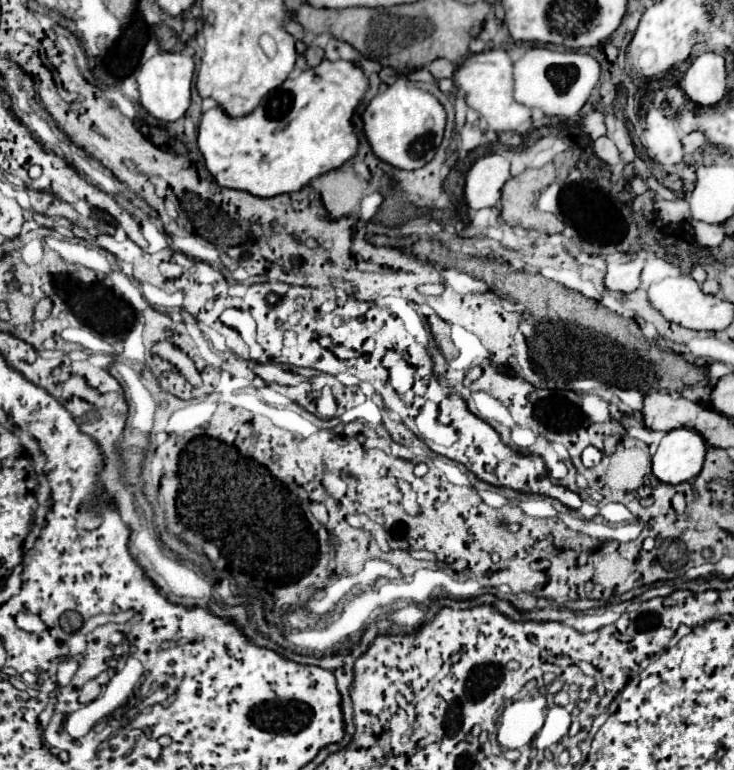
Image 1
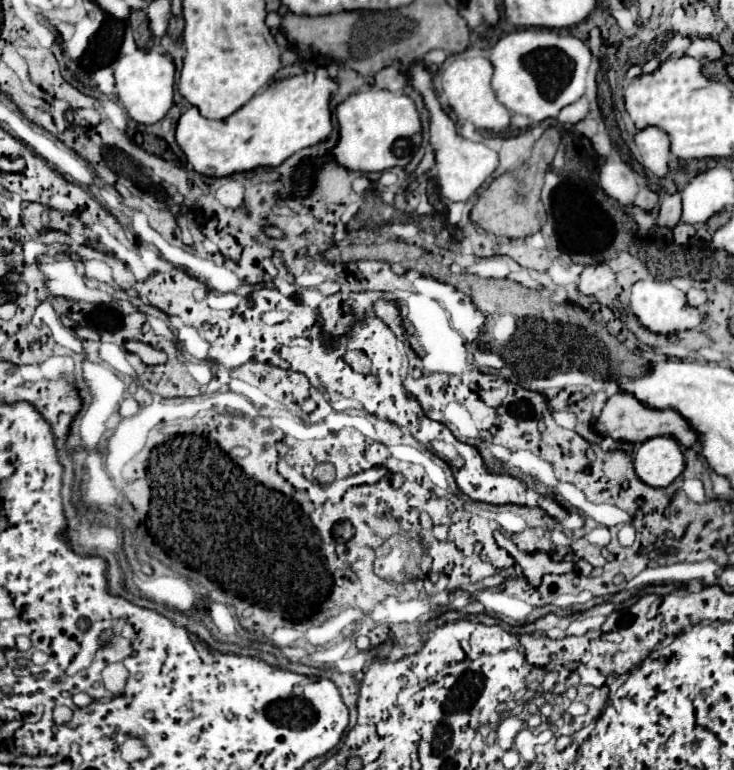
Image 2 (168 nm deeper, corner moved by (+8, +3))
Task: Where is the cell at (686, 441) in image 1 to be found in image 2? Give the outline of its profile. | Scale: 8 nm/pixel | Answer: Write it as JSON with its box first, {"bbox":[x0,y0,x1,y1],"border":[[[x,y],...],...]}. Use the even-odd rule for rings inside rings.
{"bbox":[633,436,685,488],"border":[[[657,436],[639,444],[633,452],[633,468],[639,480],[647,486],[663,488],[681,476],[685,466],[683,450],[677,440],[669,436]]]}

